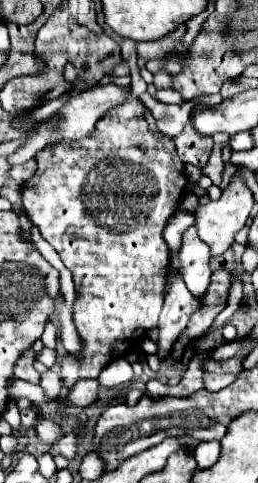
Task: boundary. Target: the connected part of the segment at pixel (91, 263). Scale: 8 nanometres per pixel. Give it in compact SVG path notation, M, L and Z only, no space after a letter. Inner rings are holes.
M129 96L125 104L99 120L91 136L71 140L71 144L57 144L55 148L43 148L43 152L35 156L37 172L21 188L29 220L57 250L75 282L77 298L73 304L73 320L85 348L81 360L75 360L73 356L63 360L61 380L65 388L71 388L79 378L97 378L111 360L127 354L139 338L143 338L151 328L157 328L169 272L169 248L163 240L163 228L185 194L187 178L173 140L167 136L163 136L163 140L153 138L147 122L143 120L143 108L145 106L139 100ZM83 210L123 212L117 222L117 228L121 230L111 228L111 224L99 224L91 212L85 212L83 216Z

